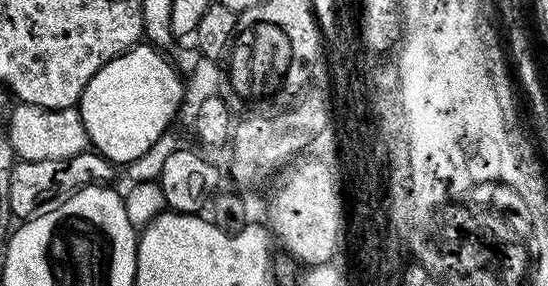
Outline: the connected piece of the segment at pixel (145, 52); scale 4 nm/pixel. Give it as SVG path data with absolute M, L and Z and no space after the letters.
M139 43L127 53L121 53L116 59L112 59L84 87L82 97L77 103L77 111L82 117L86 128L87 142L97 152L105 155L115 166L126 167L131 161L140 159L142 155L161 136L171 128L174 116L182 105L182 80L183 74L169 60L164 58L163 50L154 48L149 43Z

